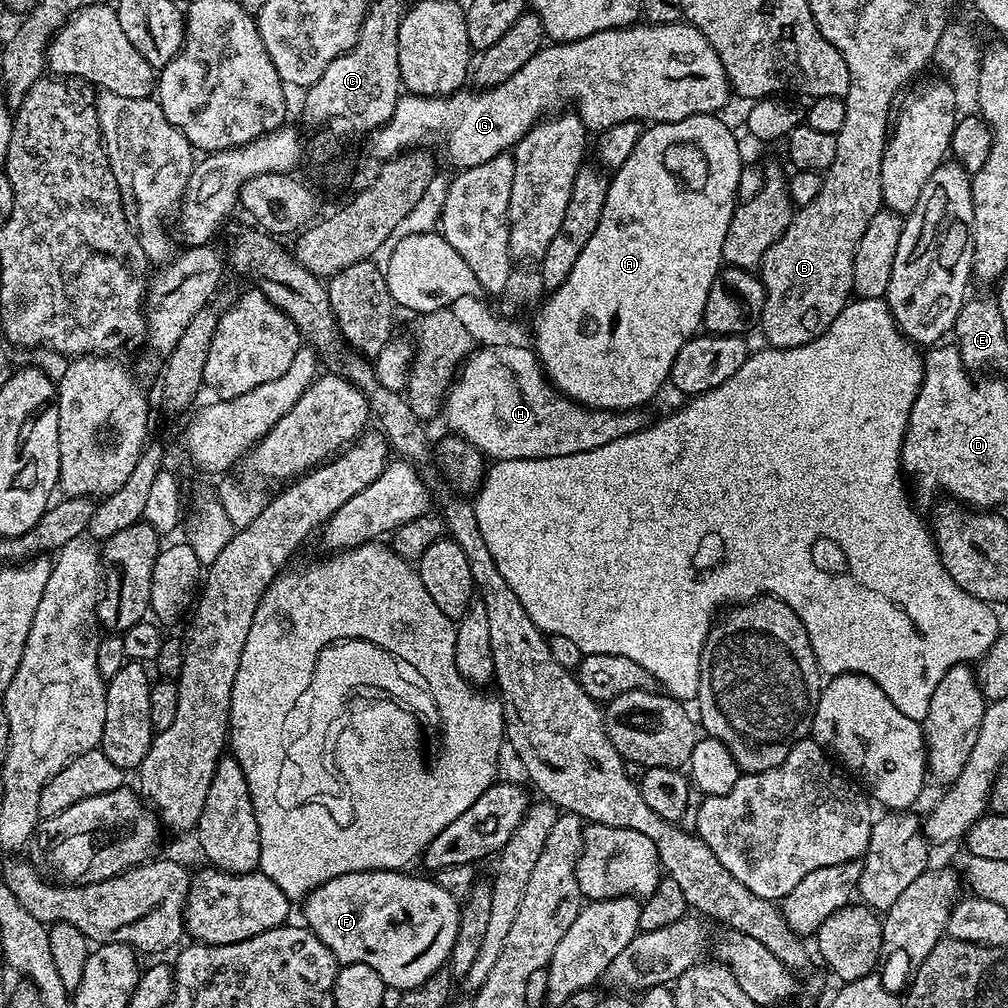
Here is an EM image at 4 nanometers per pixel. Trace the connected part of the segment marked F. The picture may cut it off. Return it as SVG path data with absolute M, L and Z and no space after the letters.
M374 870L351 872L330 878L315 888L302 901L303 923L328 947L330 954L341 964L374 966L382 974L389 989L411 990L417 988L430 974L441 971L448 963L460 921L460 904L435 879L423 880L420 876L407 876L404 870Z

